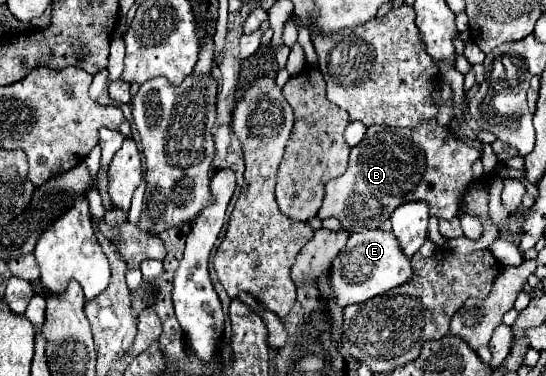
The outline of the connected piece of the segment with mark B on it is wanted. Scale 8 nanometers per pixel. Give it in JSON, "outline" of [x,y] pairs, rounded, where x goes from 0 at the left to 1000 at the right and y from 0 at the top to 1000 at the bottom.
{"outline":[[[799,316],[762,343],[707,332],[674,338],[670,364],[645,391],[637,449],[597,487],[597,519],[582,577],[615,577],[626,609],[648,620],[663,609],[696,609],[736,540],[784,535],[788,572],[824,588],[842,566],[846,519],[868,476],[864,439],[879,412],[872,391],[835,370],[828,348],[802,332]]]}

